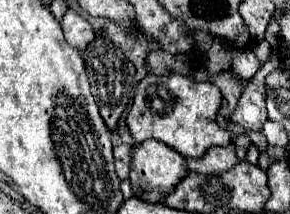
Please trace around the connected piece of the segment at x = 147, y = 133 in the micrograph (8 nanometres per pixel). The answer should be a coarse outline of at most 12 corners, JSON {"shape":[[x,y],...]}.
{"shape":[[147,74],[127,128],[185,158],[231,142],[219,88]]}

